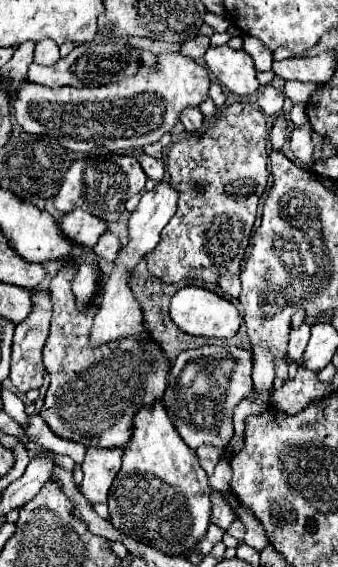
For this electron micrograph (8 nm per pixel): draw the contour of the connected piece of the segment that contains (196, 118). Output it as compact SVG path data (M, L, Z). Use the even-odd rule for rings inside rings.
M188 107L186 111L182 111L180 121L182 121L186 133L196 133L196 131L200 131L200 127L204 123L204 115L198 107Z

